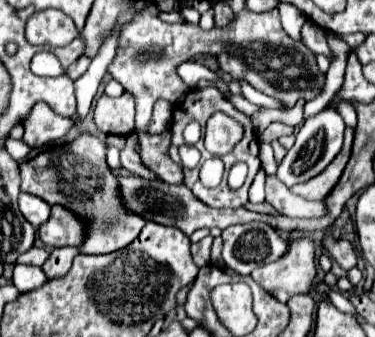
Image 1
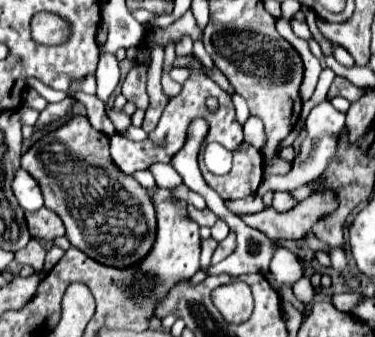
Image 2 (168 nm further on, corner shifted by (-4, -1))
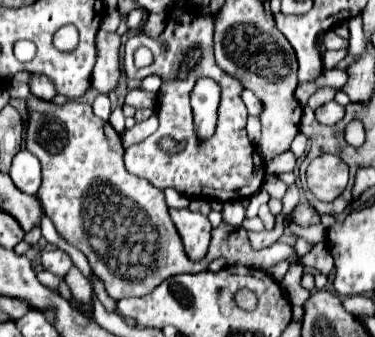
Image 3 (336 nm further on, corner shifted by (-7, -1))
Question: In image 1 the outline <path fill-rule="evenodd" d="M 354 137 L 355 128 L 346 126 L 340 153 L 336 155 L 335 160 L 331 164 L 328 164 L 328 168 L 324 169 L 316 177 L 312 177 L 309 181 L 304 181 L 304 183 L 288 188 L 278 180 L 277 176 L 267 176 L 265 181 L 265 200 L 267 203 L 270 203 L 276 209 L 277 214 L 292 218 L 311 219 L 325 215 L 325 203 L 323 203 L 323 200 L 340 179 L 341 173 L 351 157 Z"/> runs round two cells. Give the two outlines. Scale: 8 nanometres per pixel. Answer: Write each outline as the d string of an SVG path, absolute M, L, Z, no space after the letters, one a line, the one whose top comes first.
M346 126L342 150L336 155L335 160L328 164L328 168L316 177L291 187L293 193L302 196L306 200L323 201L340 179L341 173L351 157L354 137L355 128Z
M267 176L265 181L265 200L270 203L277 214L292 218L311 219L325 215L323 201L306 200L295 195L277 176Z

